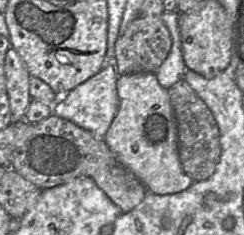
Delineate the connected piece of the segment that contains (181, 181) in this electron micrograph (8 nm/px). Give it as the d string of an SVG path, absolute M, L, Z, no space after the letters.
M155 73L122 74L117 79L119 107L116 116L105 135L104 141L118 161L133 173L145 186L148 192L157 195L182 192L193 184L180 163L177 126L168 90L163 88Z

